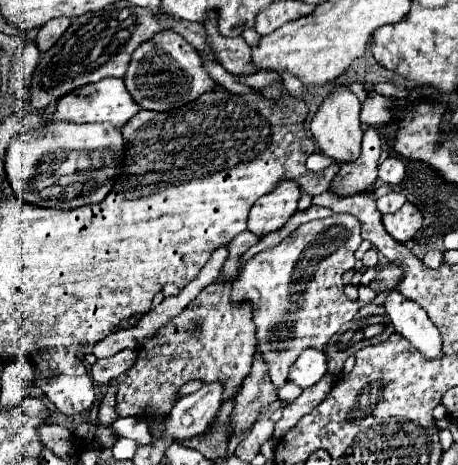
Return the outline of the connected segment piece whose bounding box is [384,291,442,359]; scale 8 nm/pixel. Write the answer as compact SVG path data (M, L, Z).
M392 291L386 297L384 309L394 329L404 335L420 351L420 355L426 359L436 359L442 355L440 331L418 303L402 297L398 291Z

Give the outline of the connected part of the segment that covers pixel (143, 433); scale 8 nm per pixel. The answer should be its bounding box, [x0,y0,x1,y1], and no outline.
[110,417,152,445]

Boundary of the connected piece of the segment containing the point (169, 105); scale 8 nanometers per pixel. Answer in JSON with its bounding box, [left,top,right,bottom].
[124,31,214,111]

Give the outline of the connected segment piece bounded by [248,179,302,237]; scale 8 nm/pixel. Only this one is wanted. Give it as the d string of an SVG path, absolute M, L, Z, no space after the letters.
M284 179L284 183L276 183L274 191L260 197L250 215L248 215L248 229L256 235L266 235L270 231L280 229L288 217L298 209L298 199L302 191L292 183L292 179Z

